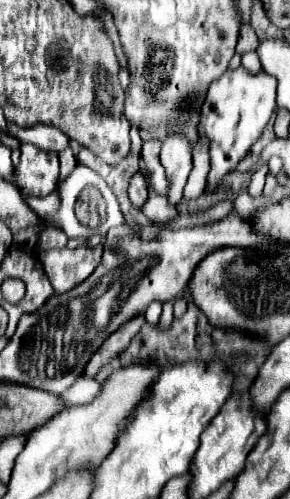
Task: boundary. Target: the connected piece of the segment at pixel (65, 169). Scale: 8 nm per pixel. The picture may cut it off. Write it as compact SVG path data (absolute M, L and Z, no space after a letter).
M64 149L58 153L60 155L60 181L64 181L76 167L76 157L72 153L72 149Z

